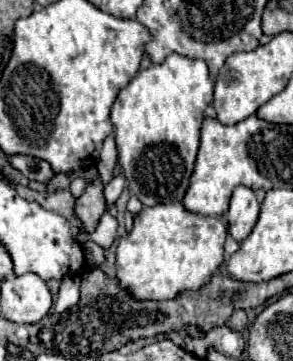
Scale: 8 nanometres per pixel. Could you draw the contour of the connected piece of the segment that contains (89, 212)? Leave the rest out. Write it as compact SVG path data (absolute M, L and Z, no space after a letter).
M95 179L93 183L87 185L83 195L77 199L73 211L81 219L83 231L93 233L105 211L105 197L103 197L103 187L101 187L99 179Z

